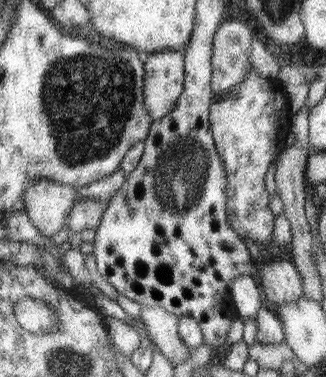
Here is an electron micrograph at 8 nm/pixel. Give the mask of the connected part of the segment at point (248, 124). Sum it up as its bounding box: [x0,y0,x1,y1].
[210,68,293,244]

